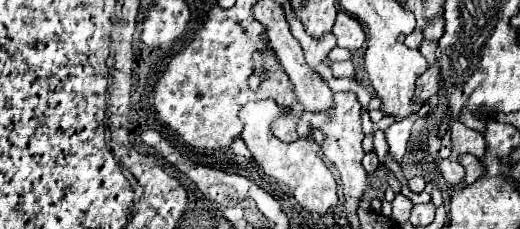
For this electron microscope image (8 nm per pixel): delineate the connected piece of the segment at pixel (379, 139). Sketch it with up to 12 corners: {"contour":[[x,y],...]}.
{"contour":[[381,130],[373,138],[373,149],[379,159],[379,167],[385,164],[389,146]]}

